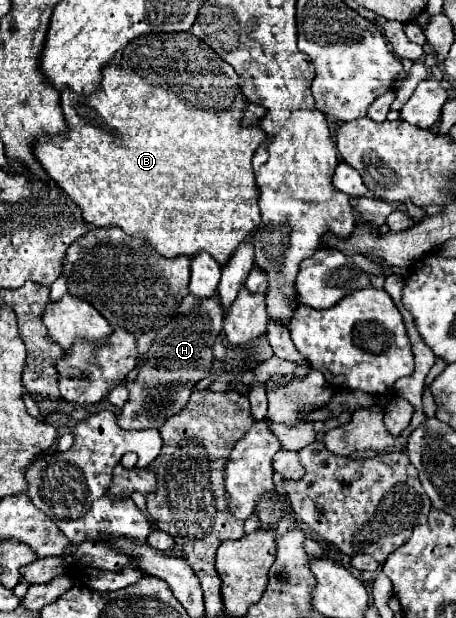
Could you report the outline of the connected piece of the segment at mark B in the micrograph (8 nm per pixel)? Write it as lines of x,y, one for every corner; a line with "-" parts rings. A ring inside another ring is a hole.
160,33
160,35
142,35
138,39
132,39
128,47
124,49
122,63
120,65
110,65
104,67
102,71
104,79
98,87
96,93
92,95
72,95
72,91
62,91
60,93
60,105
66,117
66,123
70,125
66,135
58,137
40,137
34,143
34,155
40,161
40,165
46,169
46,173
76,201
84,213
84,219
96,227
120,227
128,235
142,235
148,245
152,245
162,257
172,259
172,257
194,257
200,251
210,253
220,265
228,263
234,251
250,239
258,225
260,225
260,211
258,211
258,187
254,181
254,171
252,171
252,157
256,149
266,141
266,133
260,127
244,127
242,115
246,109
246,99
242,95
240,87
240,77
228,65
224,59
218,57
216,51
212,51
202,39
198,39
192,33

